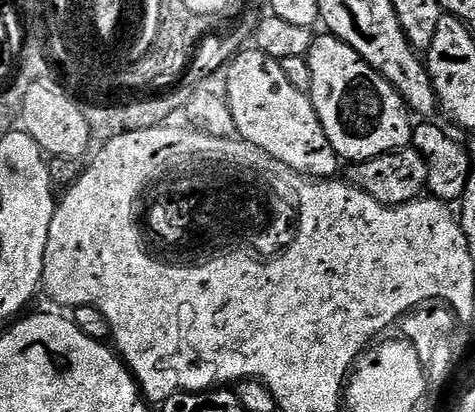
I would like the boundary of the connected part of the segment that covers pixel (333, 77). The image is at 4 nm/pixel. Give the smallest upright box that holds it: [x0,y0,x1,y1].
[307,32,415,164]

